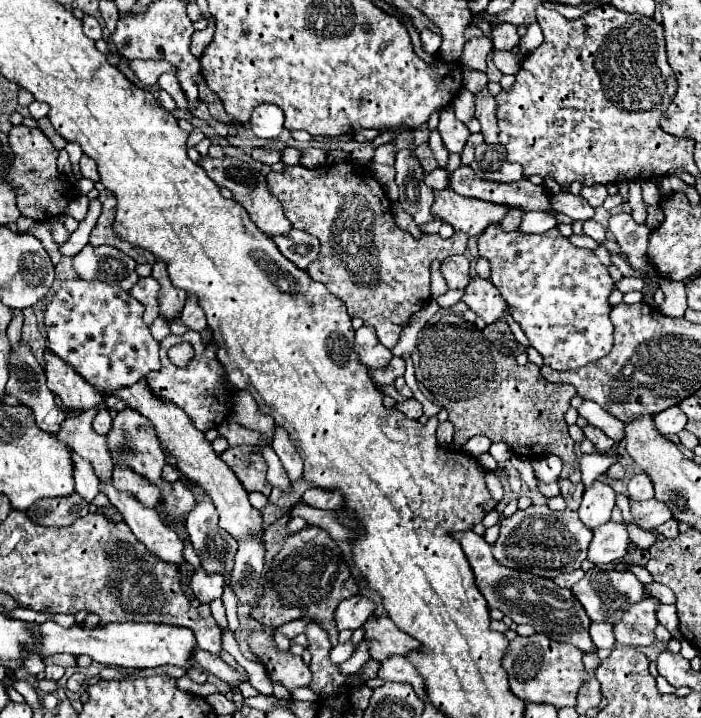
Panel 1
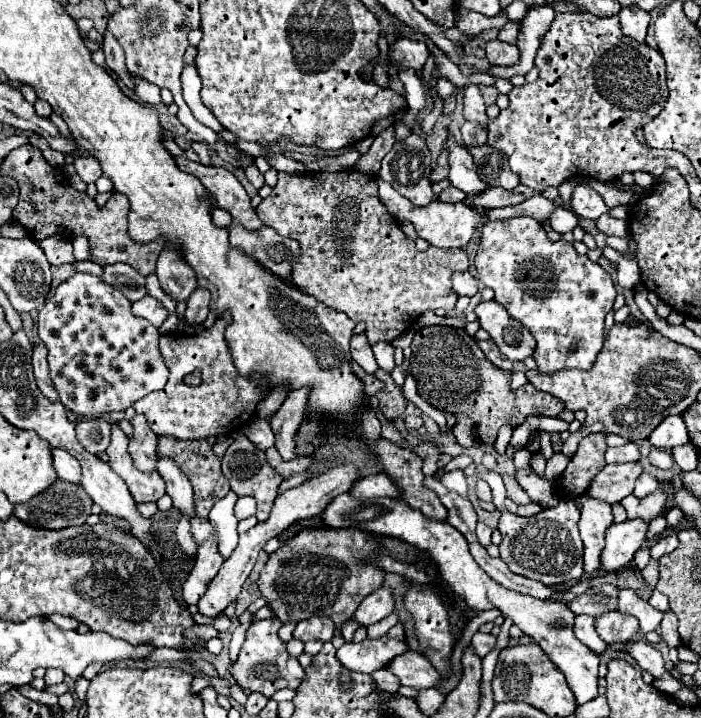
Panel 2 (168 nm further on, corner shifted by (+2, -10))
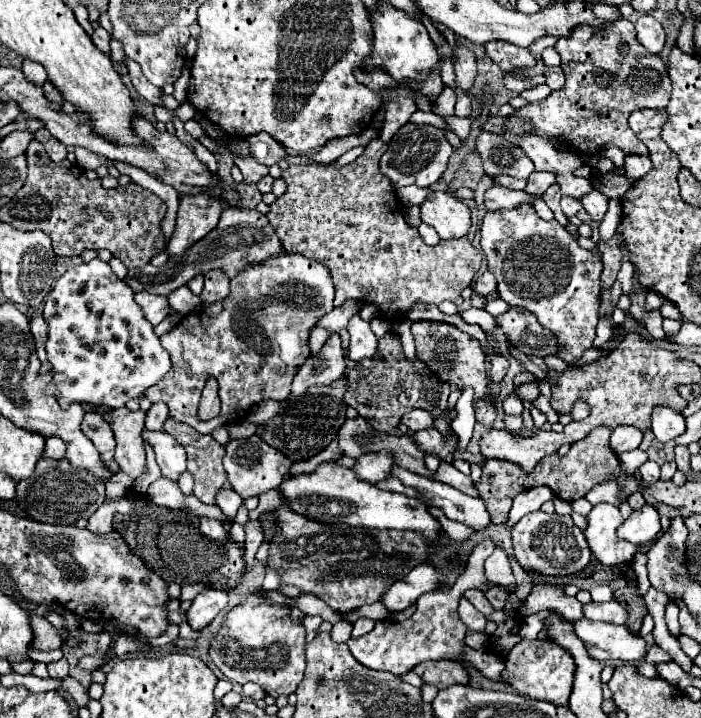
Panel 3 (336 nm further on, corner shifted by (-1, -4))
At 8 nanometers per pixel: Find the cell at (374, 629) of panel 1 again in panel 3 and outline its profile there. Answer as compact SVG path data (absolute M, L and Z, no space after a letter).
M422 661L412 669L424 683L434 685L438 689L450 687L454 683L468 683L468 673L458 661Z

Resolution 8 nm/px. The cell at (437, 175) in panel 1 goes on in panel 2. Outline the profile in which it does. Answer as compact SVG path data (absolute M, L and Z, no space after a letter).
M447 187L443 193L441 193L441 197L439 197L439 201L445 201L445 203L459 203L459 201L465 201L465 193L463 191L459 191L459 189L455 189L455 187Z

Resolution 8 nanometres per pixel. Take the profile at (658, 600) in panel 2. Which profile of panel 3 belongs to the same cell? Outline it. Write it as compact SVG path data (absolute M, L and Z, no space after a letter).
M670 601L668 605L666 605L666 625L668 625L668 629L670 629L670 633L672 635L680 635L680 625L678 625L678 607Z

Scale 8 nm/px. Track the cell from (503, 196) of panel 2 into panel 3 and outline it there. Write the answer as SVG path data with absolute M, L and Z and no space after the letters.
M534 171L528 179L528 185L526 185L526 193L536 193L536 195L542 195L552 183L556 181L554 173L538 173Z

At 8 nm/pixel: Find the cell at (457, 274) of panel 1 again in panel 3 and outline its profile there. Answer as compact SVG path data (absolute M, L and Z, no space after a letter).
M486 271L476 283L472 283L472 289L476 291L476 293L480 293L480 295L488 295L488 293L492 293L492 291L496 291L496 279Z

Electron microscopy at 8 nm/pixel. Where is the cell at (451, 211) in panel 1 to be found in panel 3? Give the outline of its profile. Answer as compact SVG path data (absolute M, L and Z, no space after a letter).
M434 191L422 203L422 221L436 229L440 239L464 237L470 229L470 209L448 191Z

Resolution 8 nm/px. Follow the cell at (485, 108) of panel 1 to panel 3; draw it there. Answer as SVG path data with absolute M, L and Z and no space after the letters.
M458 45L456 53L458 53L458 61L454 65L454 71L456 71L456 87L462 89L462 91L466 91L466 93L470 93L472 83L474 83L474 77L476 77L476 57L464 45Z

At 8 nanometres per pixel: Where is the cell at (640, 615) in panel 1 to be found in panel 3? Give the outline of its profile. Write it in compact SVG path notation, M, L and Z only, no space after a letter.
M610 601L610 603L588 603L584 605L584 615L590 621L606 621L606 623L614 623L614 625L622 625L628 621L628 611L618 603L618 601Z

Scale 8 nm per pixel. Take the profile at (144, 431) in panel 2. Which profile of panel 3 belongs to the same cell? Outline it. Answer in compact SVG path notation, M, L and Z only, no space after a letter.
M154 403L146 413L146 429L162 431L166 419L168 419L168 407L164 403Z

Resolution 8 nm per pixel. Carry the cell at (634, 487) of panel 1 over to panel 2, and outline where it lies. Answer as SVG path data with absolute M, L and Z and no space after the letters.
M641 473L641 475L637 477L637 481L635 481L635 491L633 491L633 495L635 495L635 497L647 497L649 493L653 493L653 491L657 489L657 485L659 485L659 481L657 481L651 473Z

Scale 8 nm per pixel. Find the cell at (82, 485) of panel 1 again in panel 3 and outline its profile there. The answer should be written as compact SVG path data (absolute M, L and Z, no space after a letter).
M48 437L46 439L46 447L44 447L44 457L60 461L60 459L64 459L64 455L66 455L64 441L58 439L58 437Z

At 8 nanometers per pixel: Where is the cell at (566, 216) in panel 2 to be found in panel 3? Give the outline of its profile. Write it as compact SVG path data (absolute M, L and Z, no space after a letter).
M562 197L560 205L562 205L562 211L566 217L574 217L582 209L582 203L578 199L572 199L572 197Z

